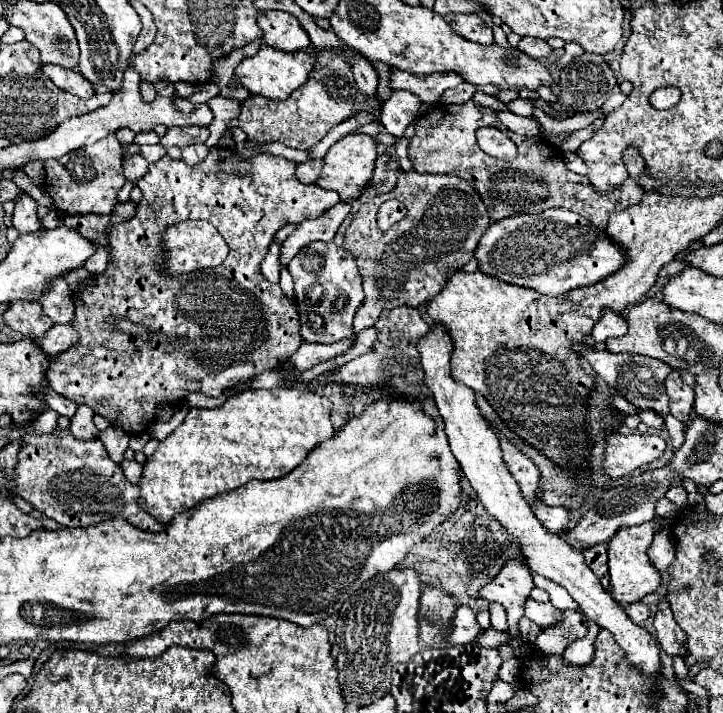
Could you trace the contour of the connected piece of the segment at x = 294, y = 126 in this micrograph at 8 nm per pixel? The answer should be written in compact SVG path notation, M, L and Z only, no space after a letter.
M308 48L308 52L316 54L316 66L312 70L312 76L304 86L292 92L292 96L284 102L268 100L264 96L250 96L242 102L242 112L238 116L240 128L246 132L248 140L254 144L270 144L270 142L282 142L288 148L308 150L314 144L318 144L330 128L338 126L340 122L346 122L348 118L354 118L360 112L372 112L380 114L380 100L386 100L392 90L388 88L388 72L390 66L386 64L374 64L376 72L382 76L378 96L366 98L354 82L354 76L350 72L350 66L346 60L342 60L342 52L328 52L328 50L314 50Z

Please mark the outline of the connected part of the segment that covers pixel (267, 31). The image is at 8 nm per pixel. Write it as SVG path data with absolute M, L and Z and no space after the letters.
M280 10L260 12L258 26L264 30L264 36L262 36L264 44L272 48L278 48L284 52L298 52L310 46L308 34L300 26L300 22L288 12L280 12Z

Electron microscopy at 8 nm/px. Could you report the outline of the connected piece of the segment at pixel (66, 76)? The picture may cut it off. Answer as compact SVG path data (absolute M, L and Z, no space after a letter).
M48 64L42 70L58 88L62 88L78 98L94 96L94 86L76 70L68 70L62 66L48 66Z

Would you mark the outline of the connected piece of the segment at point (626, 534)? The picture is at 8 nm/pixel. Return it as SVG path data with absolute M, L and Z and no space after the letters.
M658 516L646 524L632 526L620 530L610 542L608 542L608 572L610 572L610 586L612 586L612 598L618 604L632 604L640 602L644 596L658 590L662 578L660 572L652 566L652 562L646 556L646 550L652 544L654 534L658 532Z

